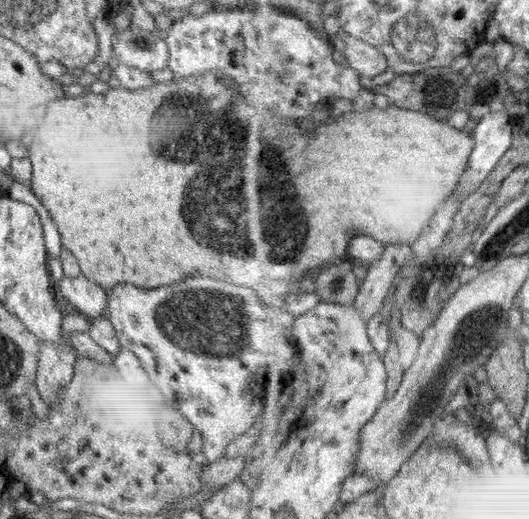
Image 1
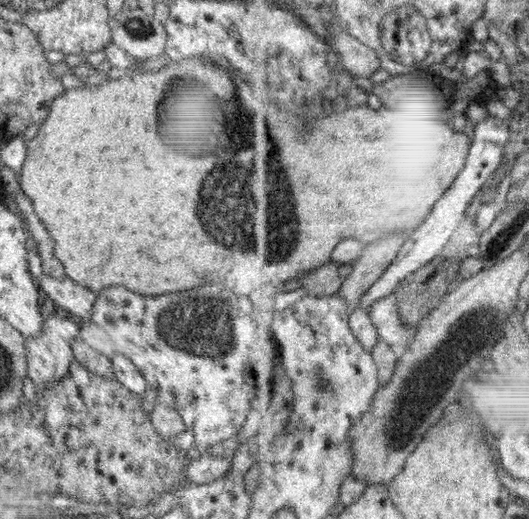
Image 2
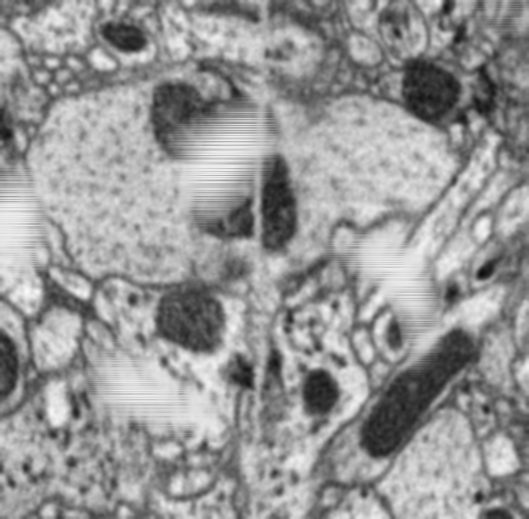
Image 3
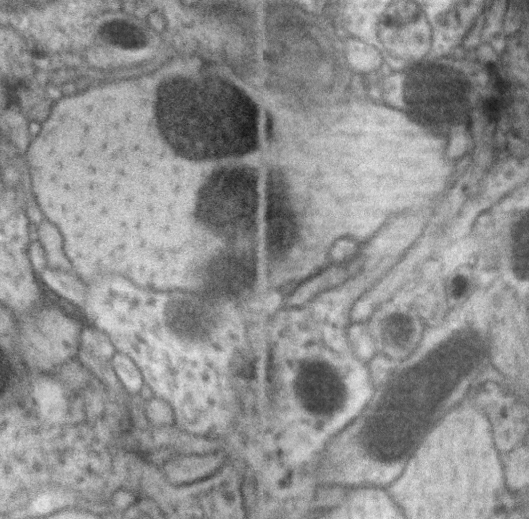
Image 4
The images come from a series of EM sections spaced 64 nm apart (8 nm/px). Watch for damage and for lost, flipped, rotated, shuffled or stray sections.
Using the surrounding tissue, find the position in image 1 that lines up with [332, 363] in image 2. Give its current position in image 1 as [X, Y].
[347, 371]

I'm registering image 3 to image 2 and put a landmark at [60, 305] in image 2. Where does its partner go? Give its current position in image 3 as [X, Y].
[70, 297]

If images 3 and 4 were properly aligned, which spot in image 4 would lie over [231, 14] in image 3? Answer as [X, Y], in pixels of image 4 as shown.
[233, 12]

